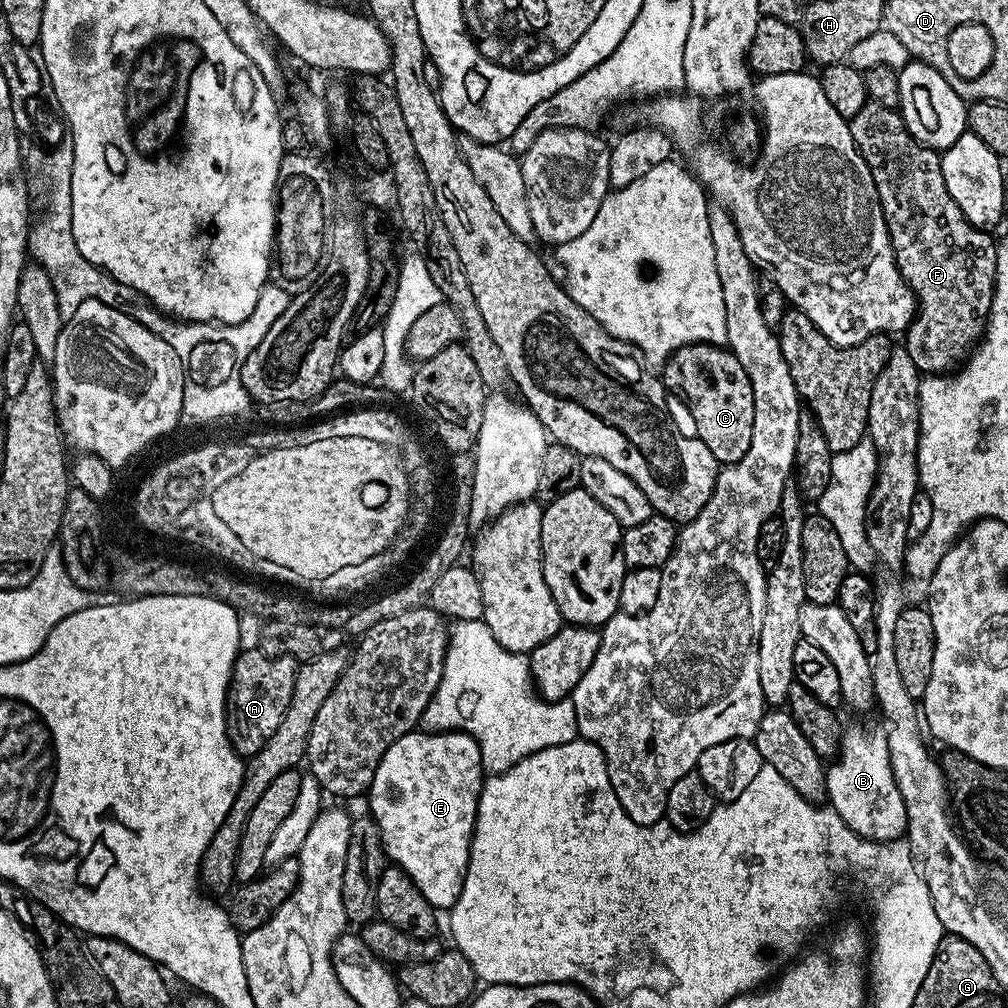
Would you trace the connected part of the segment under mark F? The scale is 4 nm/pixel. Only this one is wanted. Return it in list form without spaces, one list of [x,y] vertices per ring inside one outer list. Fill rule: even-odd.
[[[868,101],[848,121],[848,125],[851,138],[862,154],[878,191],[900,277],[916,295],[917,312],[905,331],[904,347],[922,374],[951,371],[983,337],[987,316],[992,311],[993,284],[997,270],[995,237],[985,229],[973,227],[962,214],[961,208],[946,189],[941,155],[935,149],[919,144],[906,130],[903,118],[895,109]]]

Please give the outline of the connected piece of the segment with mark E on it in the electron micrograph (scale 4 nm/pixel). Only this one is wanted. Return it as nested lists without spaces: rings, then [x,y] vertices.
[[[413,730],[398,738],[398,742],[386,750],[374,774],[372,787],[366,793],[366,801],[372,807],[369,808],[370,815],[378,822],[378,830],[382,834],[385,857],[395,867],[410,874],[418,890],[426,894],[432,907],[437,910],[452,909],[462,890],[464,871],[468,869],[472,831],[476,825],[476,811],[485,779],[482,754],[474,737],[464,732]]]

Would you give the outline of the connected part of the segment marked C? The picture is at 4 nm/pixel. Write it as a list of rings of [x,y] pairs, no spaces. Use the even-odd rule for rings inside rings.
[[[687,344],[668,357],[662,369],[662,383],[669,393],[677,392],[684,399],[692,420],[696,423],[695,435],[714,454],[717,465],[733,464],[750,450],[750,434],[754,434],[754,394],[742,362],[727,347],[715,344]]]

